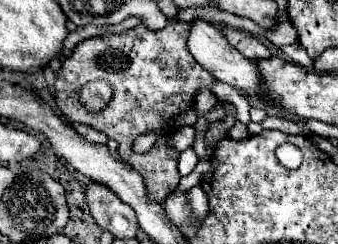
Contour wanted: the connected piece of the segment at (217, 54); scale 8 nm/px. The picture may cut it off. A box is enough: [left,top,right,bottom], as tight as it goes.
[187,19,261,91]

